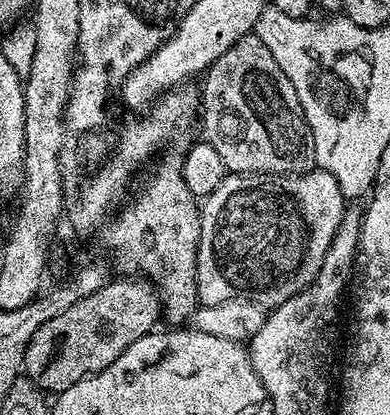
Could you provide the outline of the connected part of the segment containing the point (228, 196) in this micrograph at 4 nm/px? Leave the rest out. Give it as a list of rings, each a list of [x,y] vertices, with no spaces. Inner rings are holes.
[[[311,168],[306,171],[305,174],[232,174],[227,173],[226,178],[220,184],[220,188],[216,188],[216,192],[212,192],[200,206],[200,213],[202,215],[202,227],[200,228],[200,244],[198,245],[198,263],[196,264],[196,280],[198,281],[198,300],[201,305],[207,306],[208,304],[224,304],[224,300],[232,300],[233,298],[239,297],[243,292],[250,292],[246,290],[254,290],[257,286],[271,286],[272,289],[278,290],[283,286],[286,292],[294,291],[297,292],[302,289],[303,286],[312,284],[312,280],[316,280],[316,272],[320,272],[320,264],[324,264],[324,255],[328,253],[328,248],[332,244],[332,236],[336,232],[336,228],[340,224],[342,215],[347,209],[348,202],[347,199],[342,197],[340,192],[340,184],[336,181],[332,175],[330,175],[326,170],[321,168]]]

